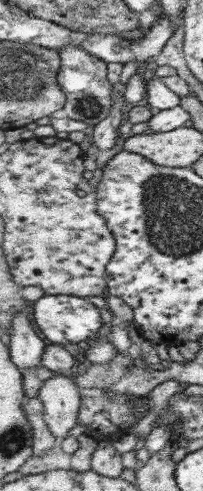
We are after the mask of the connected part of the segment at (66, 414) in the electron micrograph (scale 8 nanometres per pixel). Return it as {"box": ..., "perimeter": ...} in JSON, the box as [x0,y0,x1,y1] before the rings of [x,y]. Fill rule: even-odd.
{"box":[41,373,82,440],"perimeter":[[[56,373],[41,386],[45,423],[55,437],[65,440],[72,428],[80,424],[82,392],[73,378]]]}

